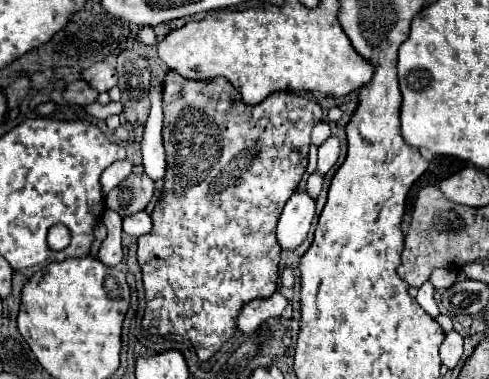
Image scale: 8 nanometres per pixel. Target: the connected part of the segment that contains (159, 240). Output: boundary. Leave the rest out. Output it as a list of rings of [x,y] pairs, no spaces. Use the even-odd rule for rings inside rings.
[[[167,72],[165,76],[165,90],[163,90],[163,146],[167,154],[167,172],[165,172],[165,186],[163,196],[155,204],[155,210],[151,214],[153,218],[153,230],[137,240],[137,260],[143,272],[143,288],[145,288],[145,316],[143,316],[143,328],[149,334],[179,334],[187,338],[199,360],[209,360],[219,348],[237,332],[237,316],[245,304],[249,304],[255,298],[269,298],[277,290],[277,272],[279,272],[279,254],[281,246],[277,242],[277,222],[283,212],[285,202],[291,198],[291,194],[297,190],[301,176],[307,170],[307,156],[309,156],[309,136],[315,124],[323,120],[321,106],[315,100],[291,94],[291,92],[273,92],[269,94],[261,104],[247,106],[241,100],[241,94],[233,90],[233,86],[225,78],[213,78],[213,80],[187,80],[177,72]]]

